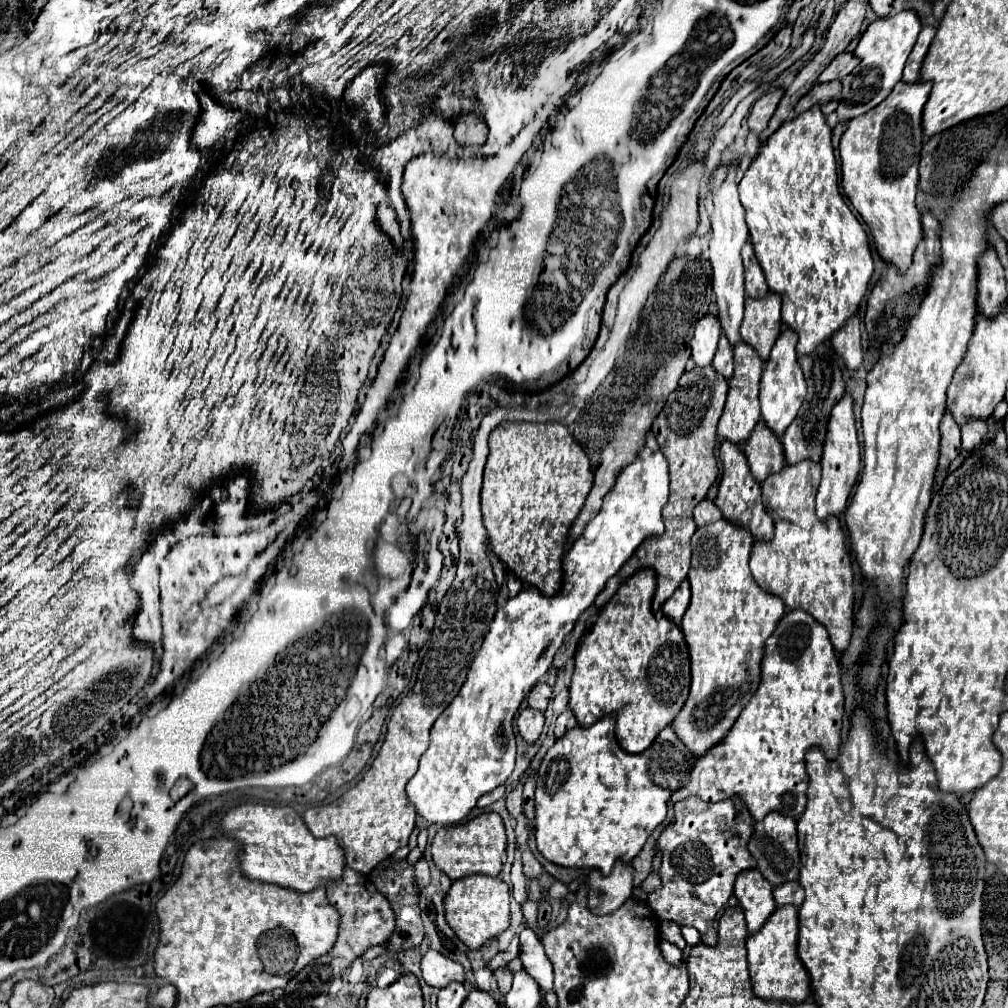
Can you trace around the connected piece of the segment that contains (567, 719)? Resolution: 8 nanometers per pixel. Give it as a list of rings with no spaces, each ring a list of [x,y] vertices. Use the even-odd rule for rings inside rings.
[[[566,708],[566,710],[558,716],[558,720],[556,720],[556,724],[554,724],[554,734],[556,734],[556,738],[564,736],[564,734],[566,734],[566,730],[574,728],[576,724],[578,724],[578,722],[576,722],[574,712],[572,712],[570,708]]]

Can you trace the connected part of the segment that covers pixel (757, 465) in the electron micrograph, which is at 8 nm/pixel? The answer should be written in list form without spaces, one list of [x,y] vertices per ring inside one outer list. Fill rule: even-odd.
[[[762,420],[756,424],[752,436],[742,448],[756,482],[764,482],[768,474],[774,474],[784,466],[782,442]]]

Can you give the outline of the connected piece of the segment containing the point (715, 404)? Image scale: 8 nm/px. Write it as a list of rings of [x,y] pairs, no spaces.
[[[712,366],[692,368],[684,372],[678,388],[668,396],[664,410],[652,424],[652,432],[660,444],[662,454],[668,460],[670,470],[670,500],[666,502],[662,516],[666,530],[660,536],[646,538],[634,556],[624,564],[620,576],[630,576],[640,568],[654,568],[658,588],[654,594],[654,612],[664,604],[666,598],[674,594],[680,582],[686,578],[690,568],[690,538],[696,532],[696,524],[692,518],[694,506],[704,500],[708,488],[714,484],[718,476],[716,462],[716,424],[722,416],[724,402],[728,392],[728,380],[722,378]]]

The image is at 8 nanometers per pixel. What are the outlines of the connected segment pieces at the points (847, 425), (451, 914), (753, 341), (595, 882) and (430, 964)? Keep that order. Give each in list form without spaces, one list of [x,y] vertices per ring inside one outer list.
[[[846,392],[844,398],[836,402],[830,414],[830,422],[826,426],[826,442],[822,448],[822,482],[816,496],[816,514],[818,518],[826,518],[830,514],[842,514],[846,508],[846,502],[850,498],[850,492],[858,480],[860,474],[860,446],[858,446],[858,434],[856,434],[856,420],[854,420],[854,400],[852,394]]]
[[[468,876],[452,882],[446,900],[446,920],[456,936],[470,948],[478,950],[490,938],[496,938],[510,926],[510,886],[500,878]]]
[[[768,292],[766,298],[746,298],[744,320],[740,326],[740,338],[756,348],[762,360],[768,360],[770,350],[784,328],[780,318],[782,296]]]
[[[616,862],[612,874],[602,876],[600,870],[588,874],[590,894],[588,906],[594,914],[608,914],[622,906],[634,890],[634,868],[632,862]]]
[[[434,950],[426,952],[422,958],[422,978],[428,986],[444,988],[450,982],[464,982],[464,968],[460,962],[454,962]]]

